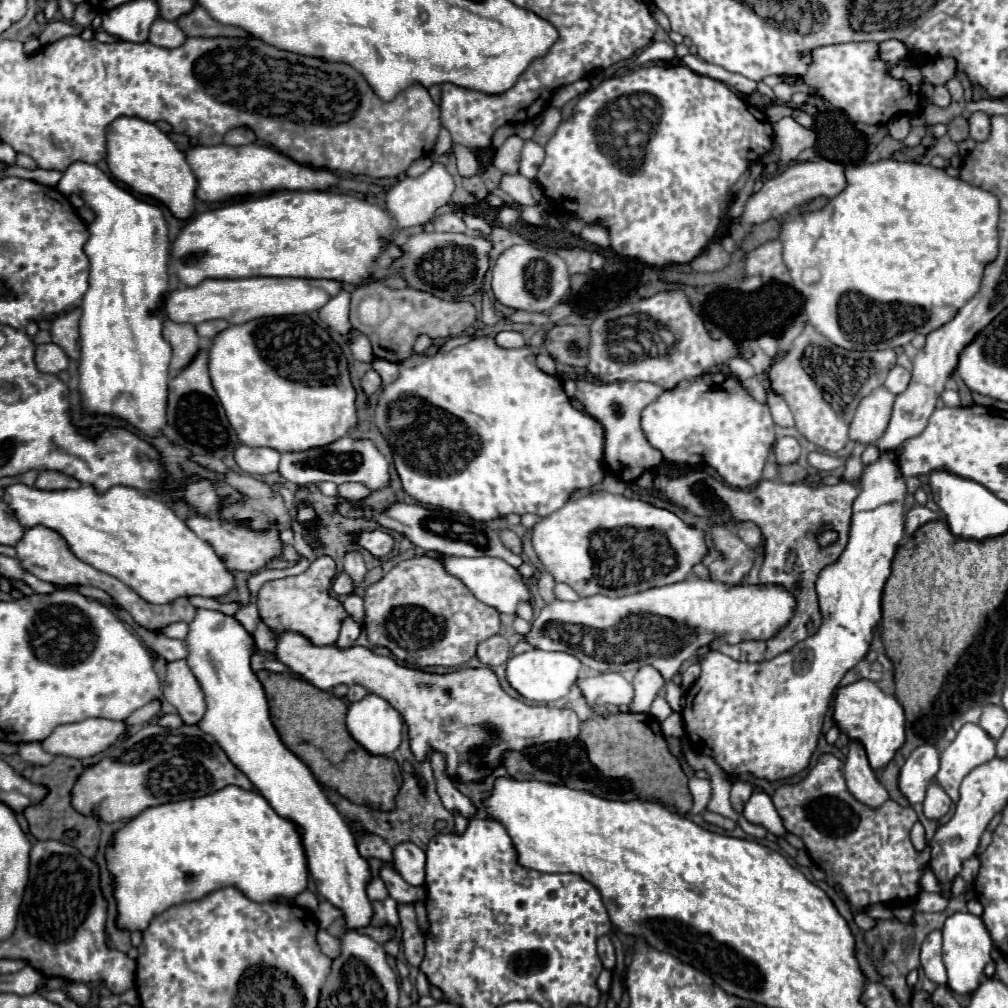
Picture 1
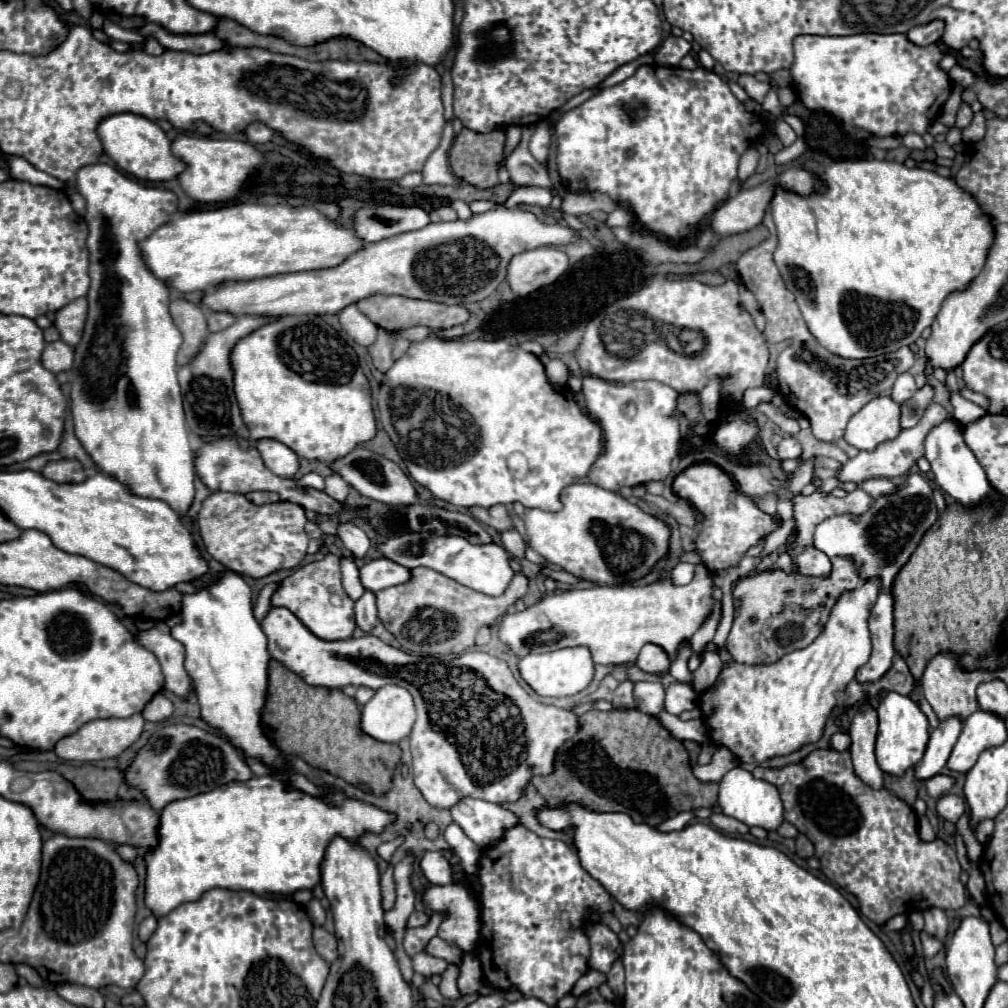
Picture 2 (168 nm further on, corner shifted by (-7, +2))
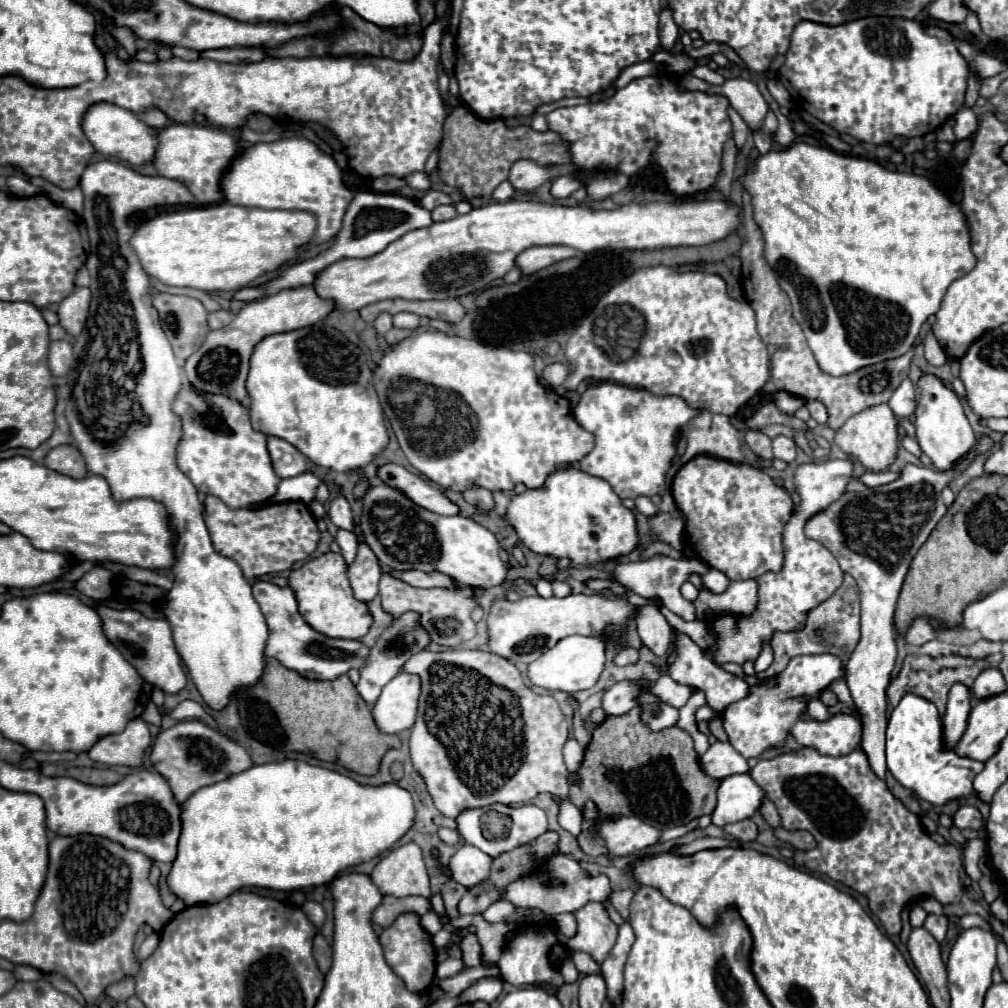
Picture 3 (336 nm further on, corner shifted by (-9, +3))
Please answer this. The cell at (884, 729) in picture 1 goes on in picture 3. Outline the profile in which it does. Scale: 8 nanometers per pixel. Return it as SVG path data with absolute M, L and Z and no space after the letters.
M907 693L899 701L887 723L887 769L903 787L913 789L933 805L945 805L951 799L973 795L973 777L983 769L983 763L961 759L953 751L943 751L941 731L937 707L913 693Z

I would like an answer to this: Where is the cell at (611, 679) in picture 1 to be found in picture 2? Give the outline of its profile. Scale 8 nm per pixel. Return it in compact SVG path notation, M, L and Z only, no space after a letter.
M635 682L635 706L651 716L663 710L665 688L661 682Z

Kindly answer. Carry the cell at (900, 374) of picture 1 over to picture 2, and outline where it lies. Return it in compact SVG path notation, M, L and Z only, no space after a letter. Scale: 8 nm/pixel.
M905 372L905 374L901 374L901 376L897 378L897 382L895 382L895 386L893 386L891 398L893 398L897 404L903 404L903 402L909 400L915 392L917 392L915 378L913 378L909 372Z

